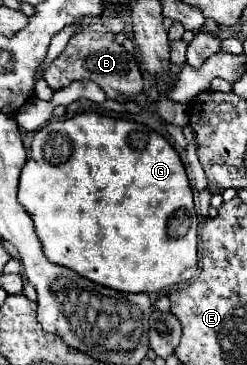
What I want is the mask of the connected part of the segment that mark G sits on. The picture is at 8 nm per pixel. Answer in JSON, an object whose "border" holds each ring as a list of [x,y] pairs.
{"border":[[[78,113],[72,119],[64,119],[64,121],[58,119],[58,121],[46,123],[34,135],[30,159],[24,165],[22,175],[20,175],[18,199],[20,199],[20,205],[28,211],[28,215],[34,221],[36,237],[42,243],[42,251],[44,251],[46,259],[56,265],[64,265],[64,267],[80,273],[82,277],[96,281],[100,285],[106,285],[106,287],[112,287],[112,289],[124,291],[124,293],[158,293],[170,285],[192,279],[198,270],[198,219],[186,171],[184,171],[182,161],[180,161],[178,153],[174,151],[174,147],[162,135],[158,135],[156,131],[152,131],[150,127],[146,127],[142,123],[112,119],[112,117],[98,115],[98,113]]]}

